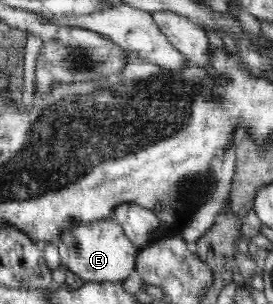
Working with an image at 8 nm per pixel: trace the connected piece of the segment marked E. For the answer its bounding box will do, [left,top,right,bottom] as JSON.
[57,217,138,283]

